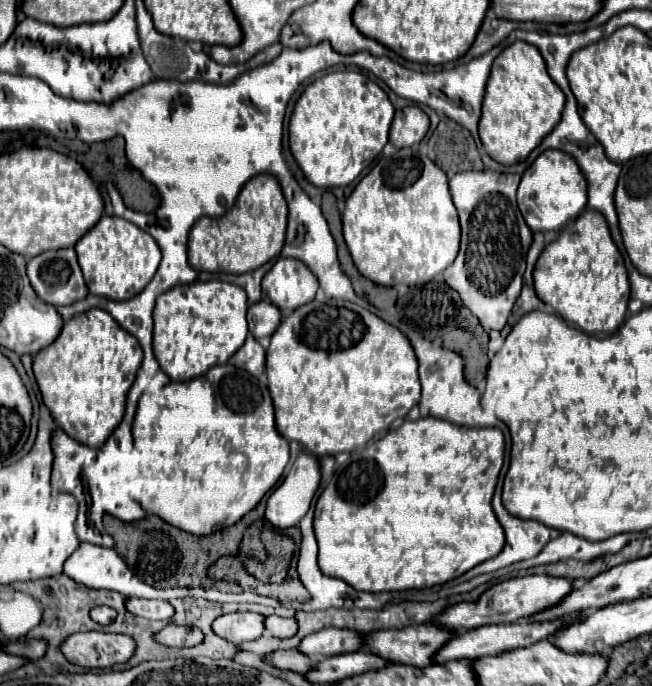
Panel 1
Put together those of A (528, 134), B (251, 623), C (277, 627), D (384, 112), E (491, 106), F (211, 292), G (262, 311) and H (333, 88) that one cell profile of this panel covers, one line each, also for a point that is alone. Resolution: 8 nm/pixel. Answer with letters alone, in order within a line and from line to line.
A E
B
C
D H
F
G

